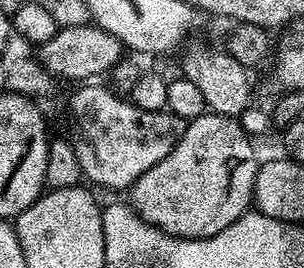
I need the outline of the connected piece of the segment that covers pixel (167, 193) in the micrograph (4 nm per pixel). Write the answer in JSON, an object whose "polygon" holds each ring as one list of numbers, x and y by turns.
{"polygon":[[206,111,200,117,192,118,187,122,182,137,173,150,132,184,132,208,146,223,185,241,213,237,218,235,218,231,226,231,230,223,237,221,254,205,254,183,262,161,261,158,256,158,256,149,252,144,253,138,235,117]]}

